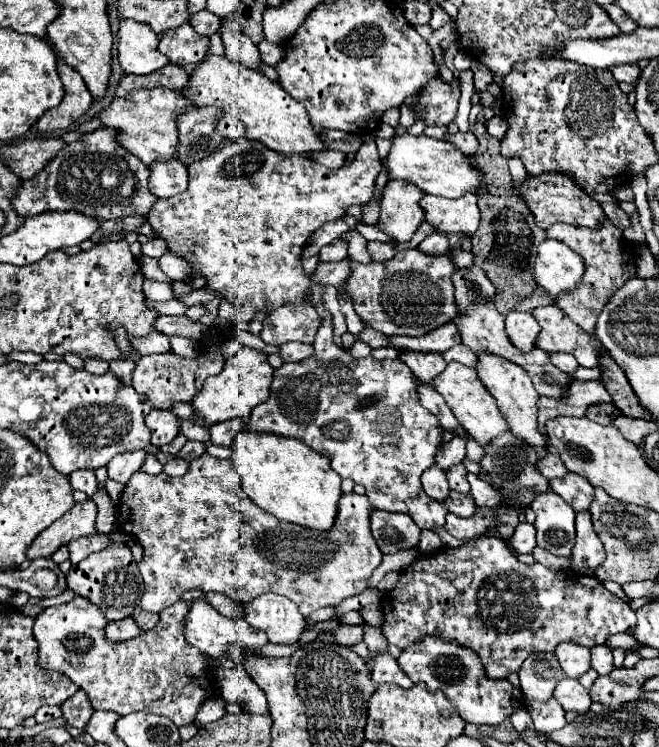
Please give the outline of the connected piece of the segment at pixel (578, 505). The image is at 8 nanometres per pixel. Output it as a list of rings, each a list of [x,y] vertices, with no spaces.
[[[569,472],[565,478],[551,480],[551,486],[565,502],[569,502],[573,506],[575,512],[587,510],[595,498],[595,488],[585,478],[581,478],[579,474],[573,474],[573,472]]]

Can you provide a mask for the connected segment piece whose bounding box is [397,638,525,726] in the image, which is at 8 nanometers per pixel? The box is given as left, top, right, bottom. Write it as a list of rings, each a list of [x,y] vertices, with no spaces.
[[[421,638],[403,650],[397,662],[415,684],[425,682],[433,690],[443,690],[465,722],[497,726],[525,702],[519,686],[513,686],[509,680],[485,678],[485,668],[481,666],[479,656],[453,642],[443,642],[439,638]]]

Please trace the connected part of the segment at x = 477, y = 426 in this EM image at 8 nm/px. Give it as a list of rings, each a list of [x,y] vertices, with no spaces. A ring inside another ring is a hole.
[[[451,362],[447,364],[447,368],[433,380],[433,388],[445,398],[445,402],[449,404],[449,408],[453,410],[453,414],[457,416],[457,420],[461,422],[461,426],[465,428],[465,432],[479,442],[483,448],[485,444],[489,444],[493,438],[497,438],[501,432],[509,430],[509,424],[505,420],[505,416],[499,412],[497,402],[493,402],[493,396],[485,390],[485,384],[477,378],[475,368],[463,366],[459,362]]]

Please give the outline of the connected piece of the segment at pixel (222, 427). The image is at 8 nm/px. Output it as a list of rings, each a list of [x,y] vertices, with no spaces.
[[[233,418],[233,422],[217,422],[217,426],[209,426],[211,442],[231,446],[233,438],[241,430],[243,430],[243,420],[239,420],[239,418]]]

